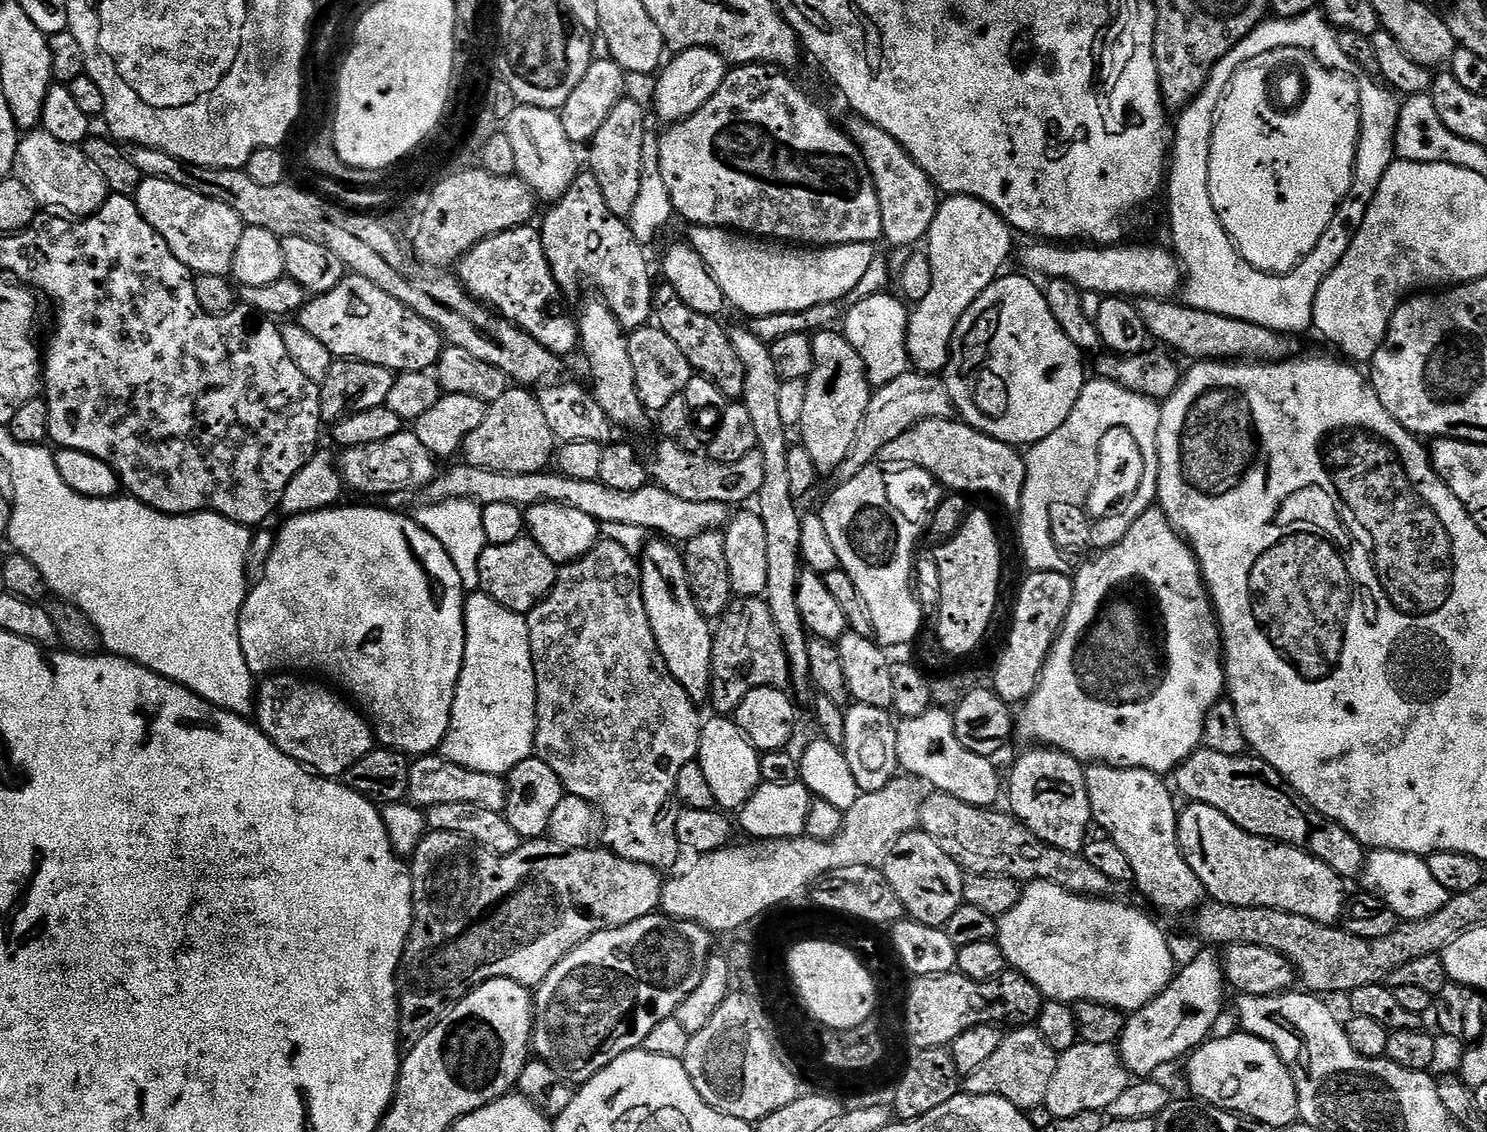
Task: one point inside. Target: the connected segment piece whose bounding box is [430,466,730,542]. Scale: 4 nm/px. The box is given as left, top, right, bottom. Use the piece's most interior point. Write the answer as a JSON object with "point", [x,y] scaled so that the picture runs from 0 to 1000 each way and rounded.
{"point":[438,449]}

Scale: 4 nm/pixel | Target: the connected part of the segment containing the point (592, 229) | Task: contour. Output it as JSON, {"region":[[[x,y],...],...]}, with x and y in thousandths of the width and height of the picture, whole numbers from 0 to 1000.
{"region":[[[397,150],[391,151],[381,171],[378,171],[378,175],[369,184],[371,185],[362,198],[362,204],[369,234],[377,258],[387,258],[392,247],[396,247],[399,254],[406,257],[406,264],[419,290],[427,292],[434,289],[440,279],[440,246],[436,241],[436,230],[433,227],[434,219],[426,210],[422,193],[412,189],[410,182],[408,182],[402,157],[399,157]]]}

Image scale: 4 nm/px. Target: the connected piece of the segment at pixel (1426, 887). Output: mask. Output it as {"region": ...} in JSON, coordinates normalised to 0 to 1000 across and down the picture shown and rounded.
{"region":[[[934,749],[923,751],[919,754],[916,771],[917,784],[919,787],[928,792],[937,804],[942,814],[962,811],[962,807],[967,807],[970,800],[972,800],[975,789],[972,783],[969,783],[962,772],[962,765],[957,756],[949,756],[945,753],[938,753]]]}

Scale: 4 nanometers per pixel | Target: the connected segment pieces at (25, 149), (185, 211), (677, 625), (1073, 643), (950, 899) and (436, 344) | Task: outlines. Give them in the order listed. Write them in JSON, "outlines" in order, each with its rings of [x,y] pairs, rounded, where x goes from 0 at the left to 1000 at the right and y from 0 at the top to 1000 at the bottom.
{"outlines":[[[[29,115],[20,116],[14,123],[11,129],[11,138],[9,140],[9,147],[10,158],[13,159],[15,164],[20,168],[20,171],[23,171],[25,181],[30,186],[37,186],[38,188],[45,189],[48,193],[62,191],[74,172],[69,154],[66,154],[66,150],[62,146],[61,140],[58,140],[56,133],[50,127],[39,125],[39,122],[36,122],[33,117]]],[[[95,158],[90,174],[95,193],[110,211],[112,217],[132,244],[136,242],[147,242],[153,244],[156,239],[157,224],[160,221],[160,214],[163,214],[165,197],[152,178],[147,178],[144,175],[139,175],[130,168],[125,168],[125,164],[120,164],[117,161]]],[[[438,475],[434,480],[430,499],[430,524],[437,546],[437,557],[443,567],[443,574],[453,599],[461,610],[466,622],[473,623],[477,615],[479,602],[479,559],[477,545],[473,544],[464,525],[461,500],[458,485],[447,475]]],[[[779,447],[771,449],[767,457],[761,460],[759,463],[757,472],[751,481],[748,481],[746,484],[738,487],[738,491],[735,495],[732,495],[726,502],[726,506],[723,506],[722,515],[721,517],[721,534],[716,547],[716,552],[713,554],[713,558],[710,561],[710,565],[707,568],[707,572],[705,576],[705,580],[702,586],[702,590],[699,593],[699,601],[697,604],[697,609],[694,610],[694,614],[691,618],[688,619],[687,626],[689,625],[689,633],[685,633],[685,647],[687,647],[691,654],[697,654],[697,658],[704,659],[705,661],[710,661],[713,664],[719,664],[724,671],[727,673],[739,673],[740,675],[746,675],[747,678],[767,678],[771,682],[776,682],[778,684],[790,683],[792,677],[798,669],[802,667],[808,660],[810,653],[810,638],[811,631],[814,627],[814,624],[816,624],[820,620],[824,611],[824,598],[823,595],[823,585],[822,582],[822,566],[820,564],[820,549],[818,547],[818,539],[815,536],[815,528],[812,526],[812,518],[810,514],[810,509],[807,505],[807,498],[804,495],[804,489],[802,489],[801,482],[799,481],[798,477],[785,462],[785,457]]],[[[614,733],[604,739],[594,757],[593,769],[601,790],[604,790],[609,807],[619,816],[634,820],[642,804],[648,798],[649,771],[622,735]]],[[[239,242],[232,243],[221,258],[216,258],[205,264],[204,269],[200,276],[200,284],[219,309],[222,309],[224,315],[233,318],[243,318],[249,320],[252,323],[261,325],[264,330],[270,329],[288,329],[293,326],[297,310],[297,298],[296,293],[286,281],[278,277],[278,274],[272,272],[268,263],[262,263],[260,256],[254,256],[252,249]]]]}

